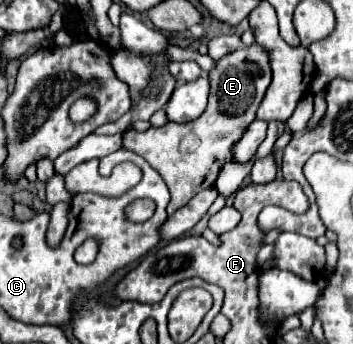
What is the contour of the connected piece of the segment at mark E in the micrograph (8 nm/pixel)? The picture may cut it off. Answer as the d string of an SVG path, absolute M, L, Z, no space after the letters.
M250 45L236 49L218 61L208 73L212 77L212 91L206 111L188 123L166 123L164 127L150 127L144 133L124 133L124 147L142 155L164 179L172 195L168 213L184 207L200 189L212 187L226 161L232 161L232 143L256 119L256 109L272 81L270 55L264 47Z

